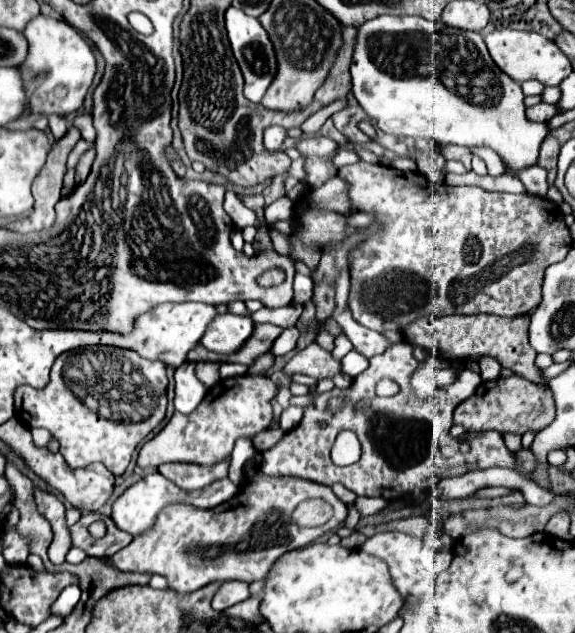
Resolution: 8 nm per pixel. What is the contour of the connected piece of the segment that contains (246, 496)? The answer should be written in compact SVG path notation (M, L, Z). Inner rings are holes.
M257 467L257 469L245 473L245 481L243 481L239 493L219 507L213 507L213 509L197 509L197 507L187 507L187 505L165 507L161 511L161 515L157 517L155 527L151 531L147 531L145 535L135 537L125 549L115 553L111 557L111 565L119 571L165 575L171 589L175 589L177 593L193 593L215 581L239 579L245 583L253 583L257 579L263 579L269 573L271 565L283 553L317 541L327 531L339 527L345 521L345 517L347 517L347 505L341 499L337 499L337 495L331 491L331 487L325 487L325 485L319 485L313 481L303 481L297 477L267 477ZM311 497L321 497L321 499L329 501L333 505L335 513L321 527L299 529L295 523L291 523L291 511L297 507L297 503L301 503L303 499L311 499Z

